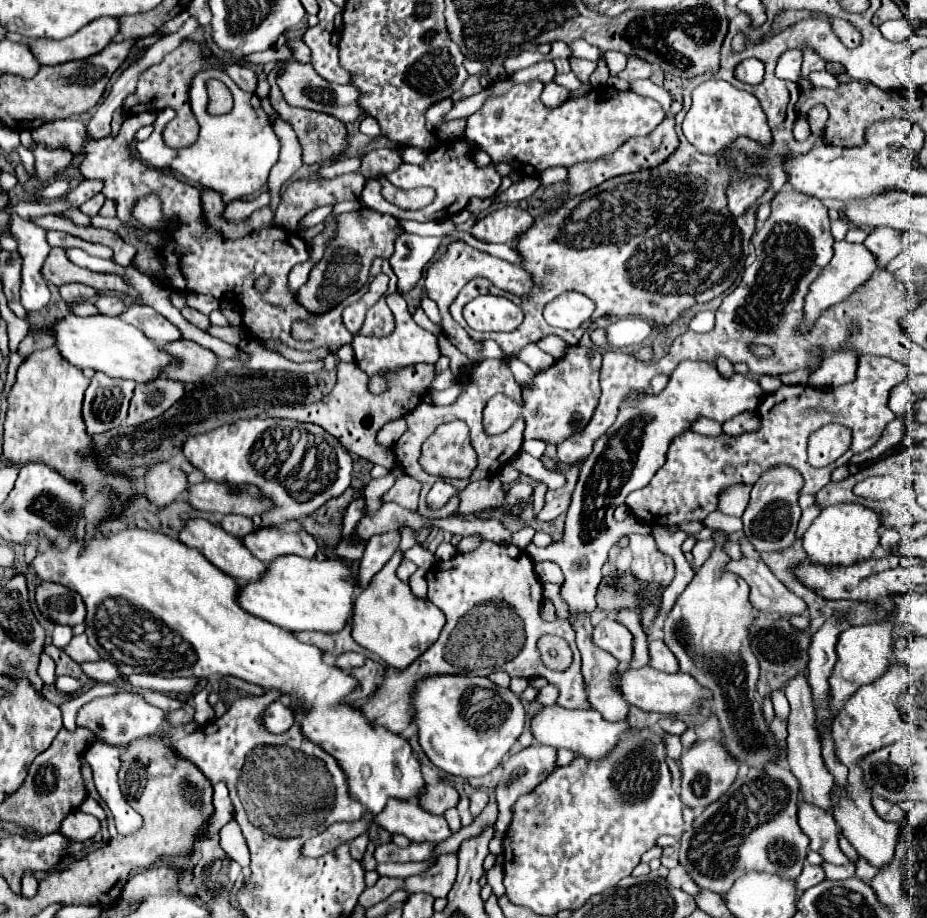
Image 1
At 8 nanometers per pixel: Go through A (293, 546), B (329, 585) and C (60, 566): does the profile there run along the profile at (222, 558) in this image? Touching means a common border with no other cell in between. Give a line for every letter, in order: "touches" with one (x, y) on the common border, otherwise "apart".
A: touches (251, 552)
B: touches (257, 578)
C: touches (208, 560)

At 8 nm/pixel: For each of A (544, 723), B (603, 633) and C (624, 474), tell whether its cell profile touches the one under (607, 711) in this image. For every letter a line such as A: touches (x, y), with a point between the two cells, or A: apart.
A: touches (605, 718)
B: touches (603, 649)
C: touches (580, 615)

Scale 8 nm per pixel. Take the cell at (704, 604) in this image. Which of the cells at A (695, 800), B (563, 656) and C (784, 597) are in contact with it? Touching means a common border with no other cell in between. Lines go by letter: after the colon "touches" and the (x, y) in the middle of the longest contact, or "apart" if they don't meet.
A: touches (729, 754)
B: apart
C: touches (743, 579)

